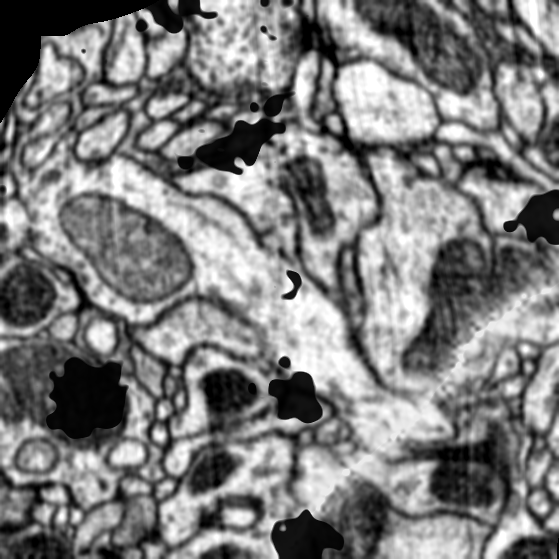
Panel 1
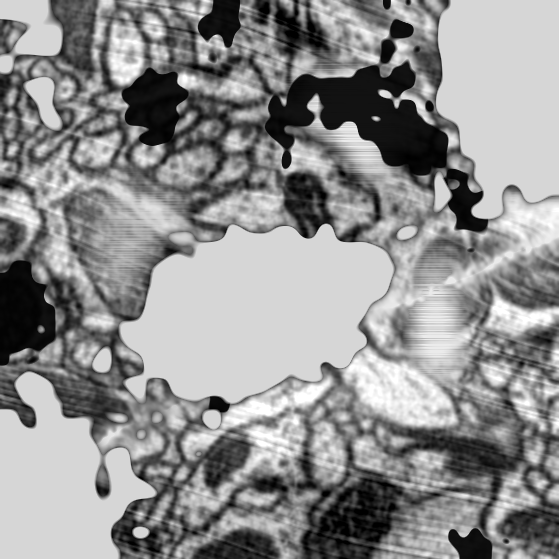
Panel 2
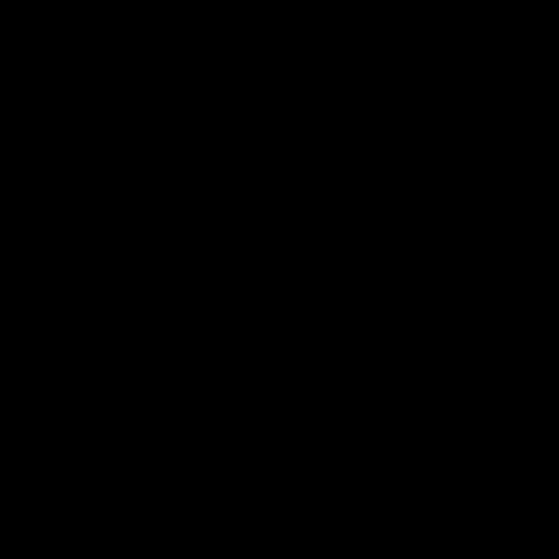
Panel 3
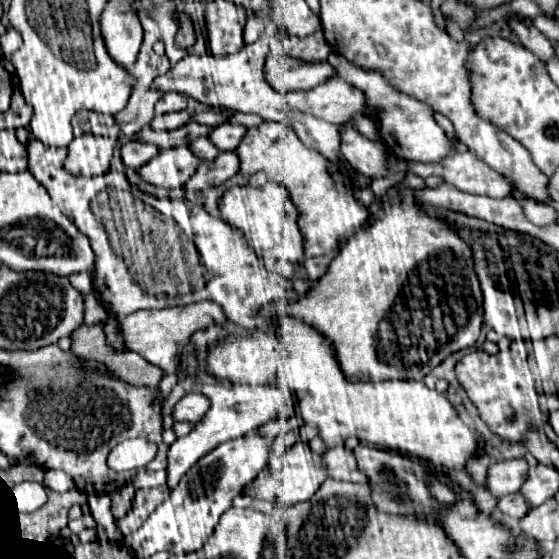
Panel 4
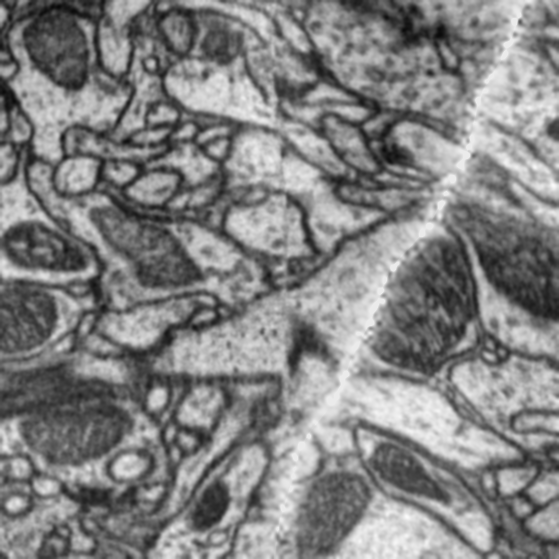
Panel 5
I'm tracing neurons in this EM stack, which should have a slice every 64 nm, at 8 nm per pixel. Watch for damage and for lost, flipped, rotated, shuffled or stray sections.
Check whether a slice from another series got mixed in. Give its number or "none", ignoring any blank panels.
none

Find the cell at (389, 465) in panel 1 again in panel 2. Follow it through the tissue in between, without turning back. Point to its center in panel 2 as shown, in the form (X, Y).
(423, 473)

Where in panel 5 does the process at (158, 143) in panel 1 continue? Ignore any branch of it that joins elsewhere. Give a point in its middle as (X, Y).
(120, 175)

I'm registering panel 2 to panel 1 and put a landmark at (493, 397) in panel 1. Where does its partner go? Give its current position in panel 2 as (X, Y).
(481, 384)

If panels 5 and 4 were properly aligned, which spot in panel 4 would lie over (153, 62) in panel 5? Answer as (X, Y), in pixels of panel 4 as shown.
(161, 52)

